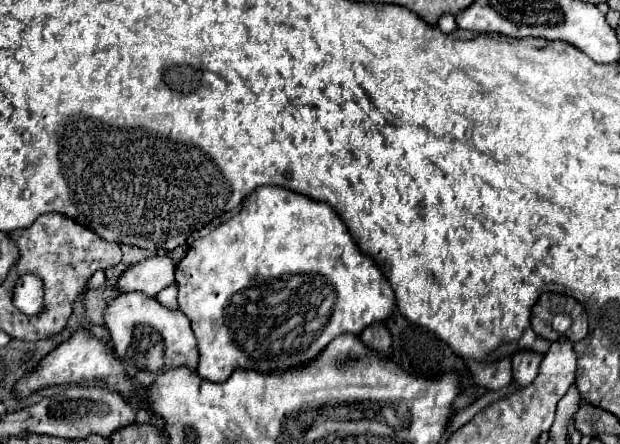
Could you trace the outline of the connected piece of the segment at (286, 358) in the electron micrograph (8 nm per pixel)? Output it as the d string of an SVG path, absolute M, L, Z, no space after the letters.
M258 187L256 191L248 193L248 199L244 199L242 209L230 221L222 223L212 233L196 239L190 245L186 257L176 267L176 285L178 285L180 311L190 319L192 331L198 339L198 349L200 349L198 375L214 383L224 383L236 369L252 369L258 373L274 373L274 371L284 373L284 371L296 369L300 365L314 361L326 349L326 345L338 335L342 333L360 335L372 323L386 323L396 311L396 299L388 279L374 263L374 259L356 245L340 215L328 203L320 203L312 197L306 197L302 193L296 193L284 187Z

